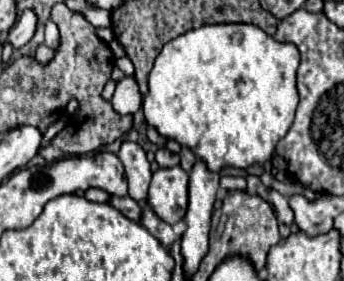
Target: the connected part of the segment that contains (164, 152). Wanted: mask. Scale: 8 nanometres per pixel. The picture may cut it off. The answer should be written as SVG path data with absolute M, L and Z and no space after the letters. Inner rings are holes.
M159 148L155 152L155 160L159 162L159 166L169 168L169 166L177 166L179 164L179 154L175 154L175 152L167 150L167 148Z

